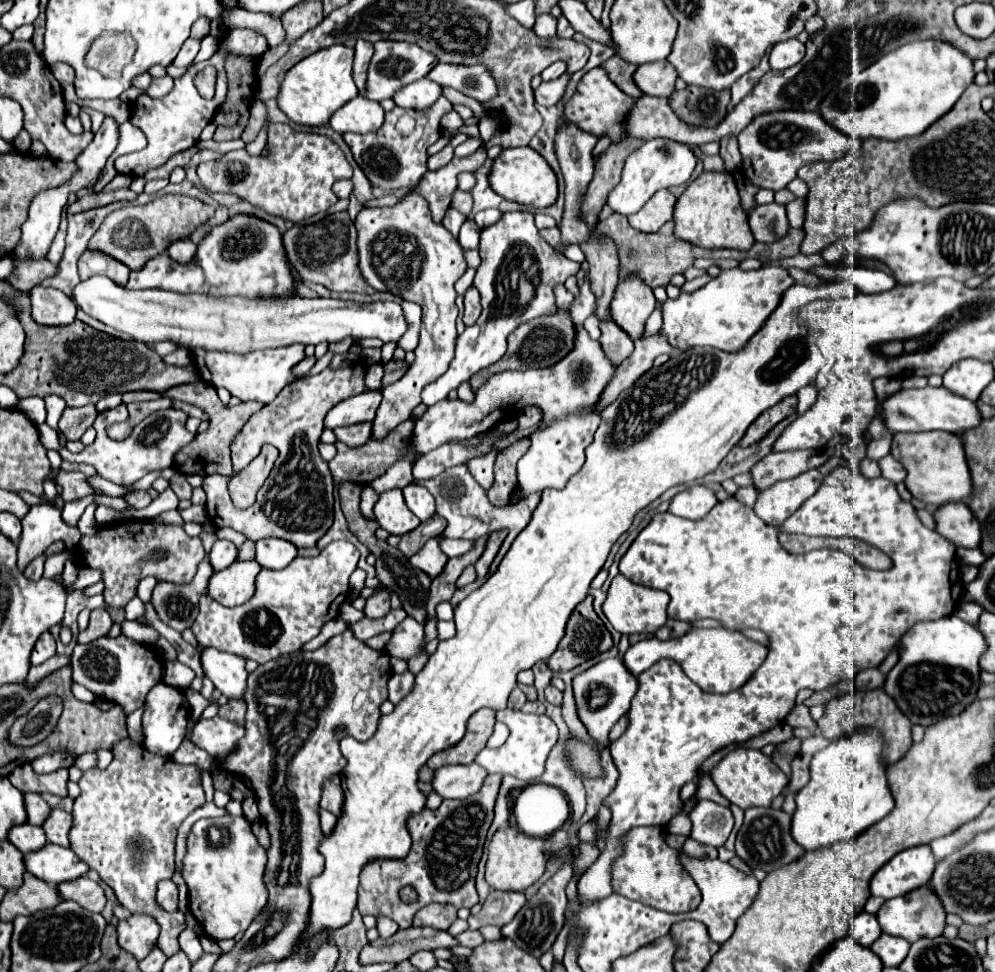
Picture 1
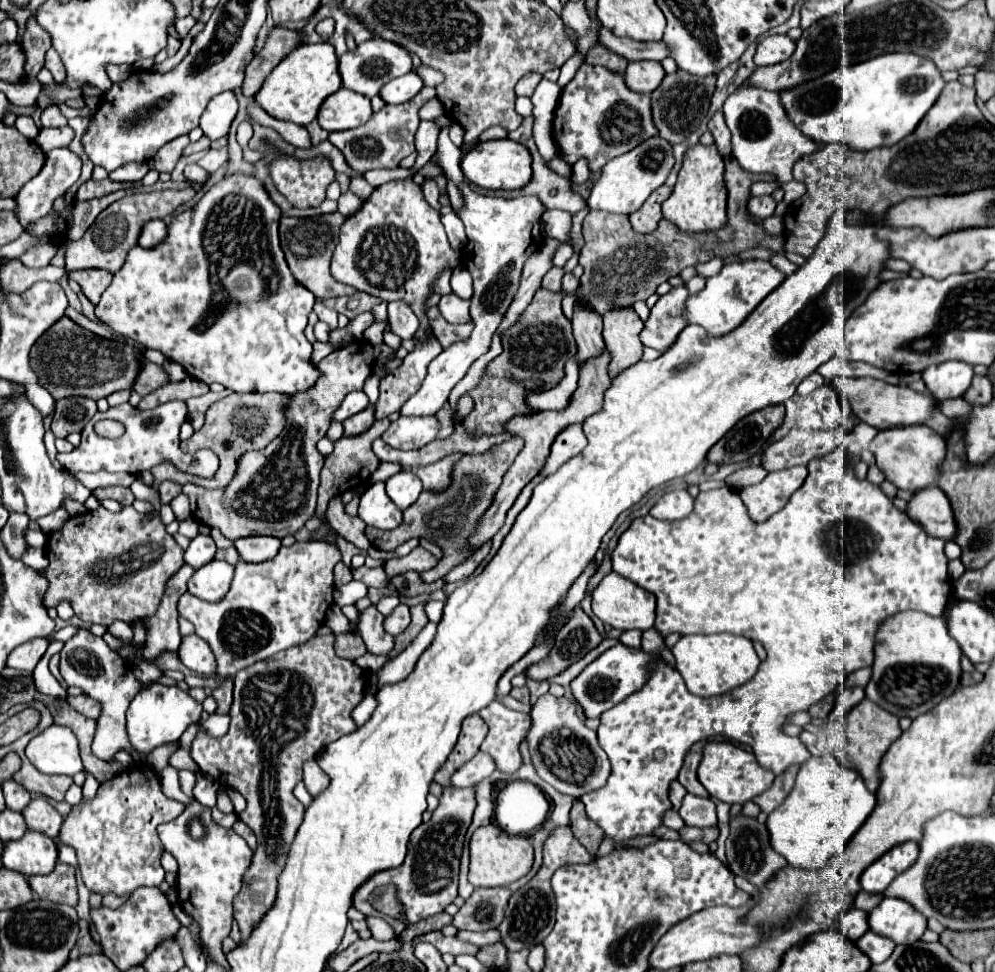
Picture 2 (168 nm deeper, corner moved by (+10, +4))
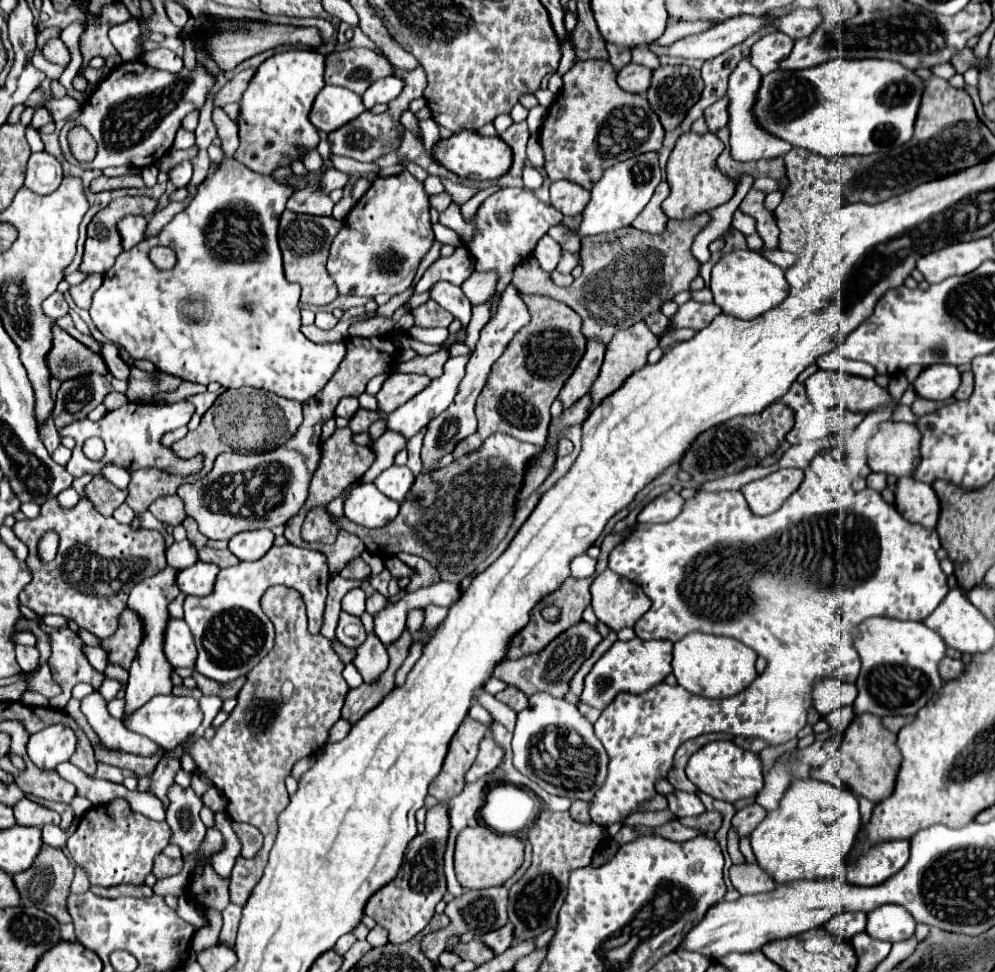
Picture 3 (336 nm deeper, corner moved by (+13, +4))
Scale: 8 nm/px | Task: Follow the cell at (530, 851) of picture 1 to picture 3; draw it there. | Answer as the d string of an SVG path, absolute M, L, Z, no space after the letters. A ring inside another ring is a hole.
M487 826L465 828L455 844L455 876L463 888L481 890L505 884L523 864L523 842L517 836L499 836Z

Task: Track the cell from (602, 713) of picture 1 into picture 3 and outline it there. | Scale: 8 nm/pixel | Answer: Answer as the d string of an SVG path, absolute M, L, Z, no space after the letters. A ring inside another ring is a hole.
M633 638L631 642L617 640L591 668L585 676L585 686L581 692L581 702L593 706L597 710L605 710L619 692L641 694L647 688L663 682L665 676L671 672L671 640L641 640Z

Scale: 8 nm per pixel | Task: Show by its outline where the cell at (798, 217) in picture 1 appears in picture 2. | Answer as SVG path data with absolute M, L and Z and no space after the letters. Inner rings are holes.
M770 216L768 220L762 222L766 234L774 236L774 234L782 234L784 232L784 224L782 224L782 218L776 218L776 216Z

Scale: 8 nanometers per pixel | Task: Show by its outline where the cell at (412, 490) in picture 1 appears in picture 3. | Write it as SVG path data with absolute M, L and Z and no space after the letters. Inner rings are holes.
M391 466L375 478L375 486L379 488L379 492L395 502L403 502L407 498L413 482L415 476L407 466Z

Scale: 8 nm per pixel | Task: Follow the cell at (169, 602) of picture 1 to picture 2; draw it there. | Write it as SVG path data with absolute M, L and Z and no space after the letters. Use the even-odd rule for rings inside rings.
M184 564L166 584L166 590L164 590L164 596L160 600L156 614L142 618L142 626L146 628L142 658L150 664L154 664L154 660L160 658L164 652L178 652L182 638L178 632L176 604L180 596L186 592L186 582L192 576L192 572L194 568Z

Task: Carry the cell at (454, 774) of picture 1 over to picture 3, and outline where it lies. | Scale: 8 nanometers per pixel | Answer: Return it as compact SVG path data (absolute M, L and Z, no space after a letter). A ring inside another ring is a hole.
M489 736L483 738L481 746L479 746L477 760L473 762L473 766L465 774L465 780L467 782L477 782L479 778L491 774L501 764L501 758L503 758L503 750L495 744L495 740L489 738Z

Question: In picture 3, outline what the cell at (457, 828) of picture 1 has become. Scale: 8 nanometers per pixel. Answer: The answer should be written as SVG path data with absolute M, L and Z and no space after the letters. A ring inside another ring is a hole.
M439 802L437 806L429 808L425 820L425 832L417 834L415 840L411 840L407 856L403 860L403 868L387 888L379 888L379 892L371 896L371 900L367 902L365 914L371 916L379 926L383 926L389 932L391 944L403 944L411 940L417 932L421 932L433 918L437 902L447 892L445 874L443 874L443 852L447 846L449 828L451 826L449 826L447 804Z

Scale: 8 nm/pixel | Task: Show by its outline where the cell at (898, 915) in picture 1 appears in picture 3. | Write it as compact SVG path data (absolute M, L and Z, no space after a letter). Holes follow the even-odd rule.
M883 904L877 910L867 914L867 934L885 940L885 942L901 942L913 936L915 918L897 904Z

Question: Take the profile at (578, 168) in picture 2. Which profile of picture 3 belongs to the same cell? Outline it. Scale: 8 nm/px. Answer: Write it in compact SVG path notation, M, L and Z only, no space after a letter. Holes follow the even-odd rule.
M559 180L557 188L559 190L551 190L553 208L567 216L581 214L585 204L589 202L589 190L581 190L581 186L571 180Z

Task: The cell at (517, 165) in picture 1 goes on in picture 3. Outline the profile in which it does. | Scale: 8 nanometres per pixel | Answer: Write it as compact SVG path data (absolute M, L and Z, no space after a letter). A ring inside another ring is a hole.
M459 132L441 140L435 148L435 160L447 170L469 180L497 180L511 170L513 150L499 136L479 136L477 132Z

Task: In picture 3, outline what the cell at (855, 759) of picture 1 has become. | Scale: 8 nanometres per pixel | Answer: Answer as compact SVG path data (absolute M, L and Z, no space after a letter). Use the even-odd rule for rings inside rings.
M815 778L793 780L779 802L779 808L767 812L765 820L751 834L751 846L759 866L769 872L777 884L833 876L845 882L847 856L859 830L859 800L851 790Z

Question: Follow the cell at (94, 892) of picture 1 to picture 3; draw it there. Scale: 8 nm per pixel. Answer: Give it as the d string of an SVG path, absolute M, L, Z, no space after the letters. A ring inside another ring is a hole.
M43 844L35 864L25 872L15 874L13 880L21 894L21 904L33 904L33 906L45 910L47 914L55 916L61 924L71 922L71 916L67 912L67 896L69 896L69 886L73 880L73 862L63 854L63 850Z

